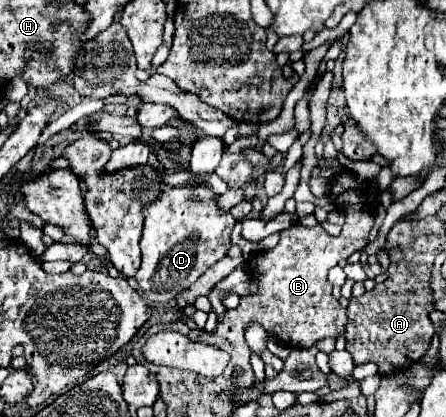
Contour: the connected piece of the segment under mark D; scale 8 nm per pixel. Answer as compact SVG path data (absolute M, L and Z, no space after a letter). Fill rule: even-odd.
M175 186L165 190L157 202L145 208L145 228L141 236L141 268L135 274L137 286L149 304L173 300L177 292L189 288L209 266L213 266L231 246L229 234L235 218L217 208L215 194L209 186L189 190Z

